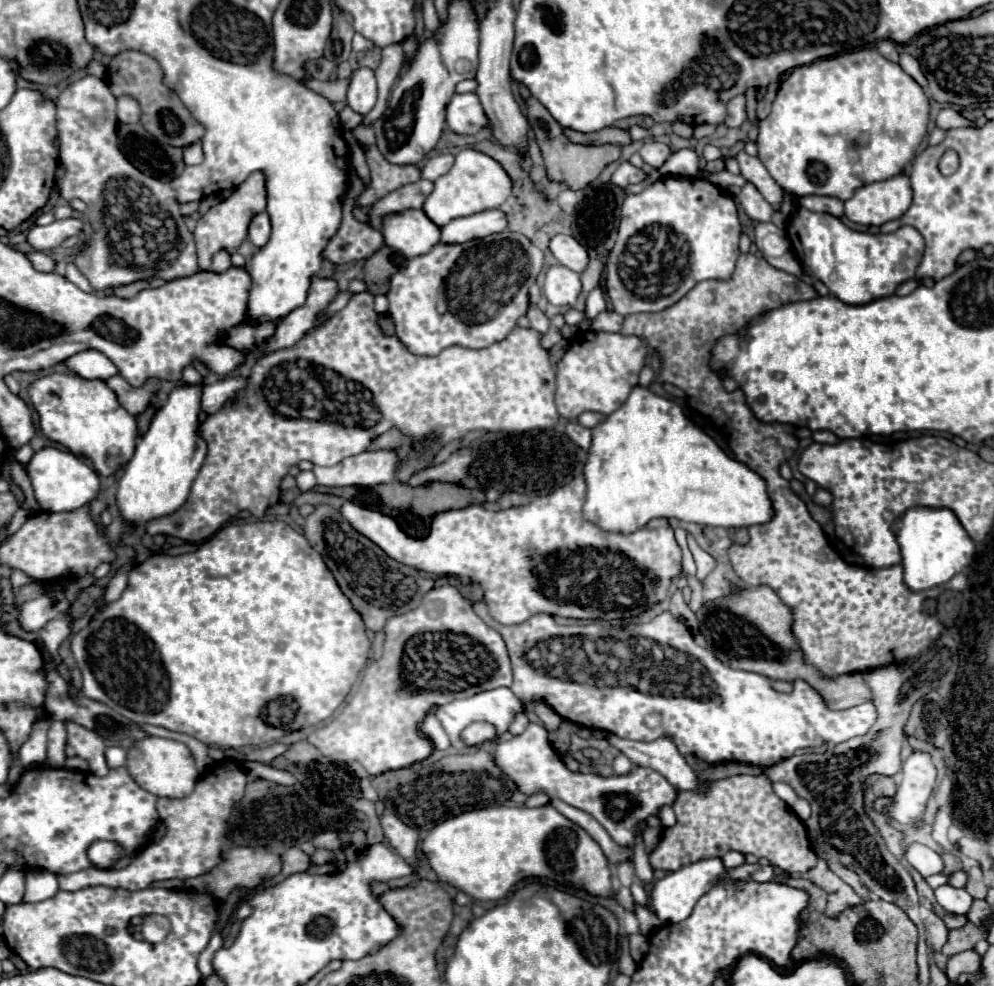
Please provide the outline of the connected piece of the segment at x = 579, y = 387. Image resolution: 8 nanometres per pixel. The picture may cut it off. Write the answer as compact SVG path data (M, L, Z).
M578 332L570 342L570 348L556 366L556 410L566 420L576 420L582 412L592 410L610 414L618 410L632 386L638 384L638 374L644 366L646 346L636 336L624 334L596 334Z

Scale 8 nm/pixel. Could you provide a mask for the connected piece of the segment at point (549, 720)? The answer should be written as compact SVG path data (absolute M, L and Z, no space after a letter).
M536 700L536 702L534 702L534 714L542 720L542 724L544 724L548 730L556 730L558 724L562 722L562 718L560 718L548 704L544 704L542 700Z

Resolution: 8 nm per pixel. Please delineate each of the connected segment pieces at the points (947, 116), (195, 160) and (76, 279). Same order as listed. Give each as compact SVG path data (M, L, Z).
M942 108L938 118L936 118L936 126L938 128L944 128L944 130L950 130L950 128L964 128L964 126L970 126L970 128L976 128L974 122L970 122L968 118L964 118L960 112L956 112L954 108Z
M196 142L196 144L190 144L190 146L186 146L184 148L184 162L186 164L200 164L202 162L202 146L200 146L200 142Z
M68 264L68 266L66 266L66 278L68 278L72 284L76 284L82 292L88 292L88 294L94 292L92 286L90 286L90 282L82 276L82 272L80 272L74 264Z

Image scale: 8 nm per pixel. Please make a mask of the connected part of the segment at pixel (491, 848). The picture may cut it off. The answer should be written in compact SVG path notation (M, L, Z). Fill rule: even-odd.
M550 804L542 808L526 808L526 806L488 806L480 810L462 812L454 818L448 818L434 826L428 836L420 842L420 850L424 852L428 866L436 872L440 882L446 882L474 900L500 900L504 898L510 888L522 880L524 876L542 876L556 880L560 884L582 886L594 896L610 896L612 882L610 882L610 866L606 856L600 854L600 846L574 822L564 818L556 812Z

